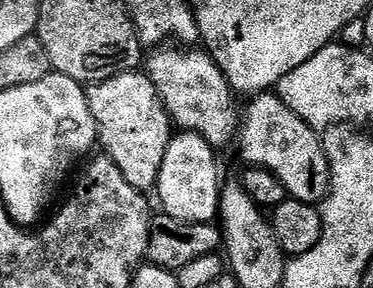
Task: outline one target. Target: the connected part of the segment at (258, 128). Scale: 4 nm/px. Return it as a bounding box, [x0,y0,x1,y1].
[238,94,331,205]

